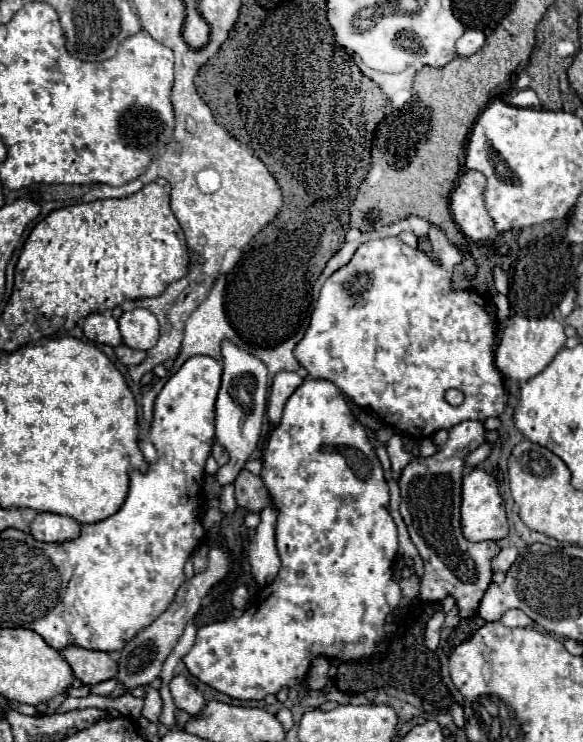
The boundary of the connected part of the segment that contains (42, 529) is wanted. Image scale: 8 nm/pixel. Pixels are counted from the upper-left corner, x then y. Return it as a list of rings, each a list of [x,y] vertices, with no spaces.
[[[37,513],[29,527],[31,527],[31,535],[37,541],[45,541],[45,543],[69,541],[77,537],[77,533],[81,531],[77,521],[57,513]]]

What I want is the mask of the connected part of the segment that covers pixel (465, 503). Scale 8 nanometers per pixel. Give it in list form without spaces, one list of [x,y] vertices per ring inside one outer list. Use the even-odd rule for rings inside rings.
[[[473,469],[463,477],[463,491],[461,491],[461,529],[467,541],[499,541],[509,533],[507,515],[503,497],[499,495],[499,487],[493,475],[485,473],[483,469]]]

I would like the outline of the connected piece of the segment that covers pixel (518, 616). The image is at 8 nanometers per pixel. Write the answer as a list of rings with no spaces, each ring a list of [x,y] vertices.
[[[509,609],[509,611],[505,611],[499,621],[501,621],[505,627],[527,627],[527,625],[533,623],[533,621],[531,621],[523,611],[519,611],[519,609]]]

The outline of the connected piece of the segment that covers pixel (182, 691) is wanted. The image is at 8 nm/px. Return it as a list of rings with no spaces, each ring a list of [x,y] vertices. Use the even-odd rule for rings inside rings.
[[[175,675],[169,683],[169,689],[171,689],[175,705],[179,709],[187,711],[189,715],[197,715],[205,707],[205,699],[203,699],[201,691],[197,691],[183,675]]]

